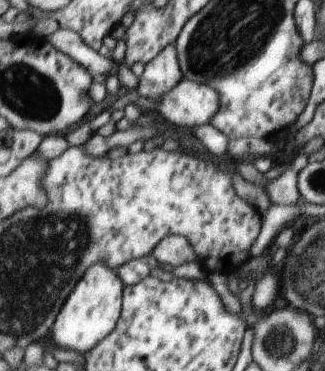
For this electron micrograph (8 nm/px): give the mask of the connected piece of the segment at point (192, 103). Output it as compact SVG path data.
M186 78L178 81L174 88L166 92L166 96L158 100L160 102L160 106L156 106L158 112L155 110L152 112L156 112L170 126L179 129L190 130L202 124L210 124L220 110L220 94L216 88Z

